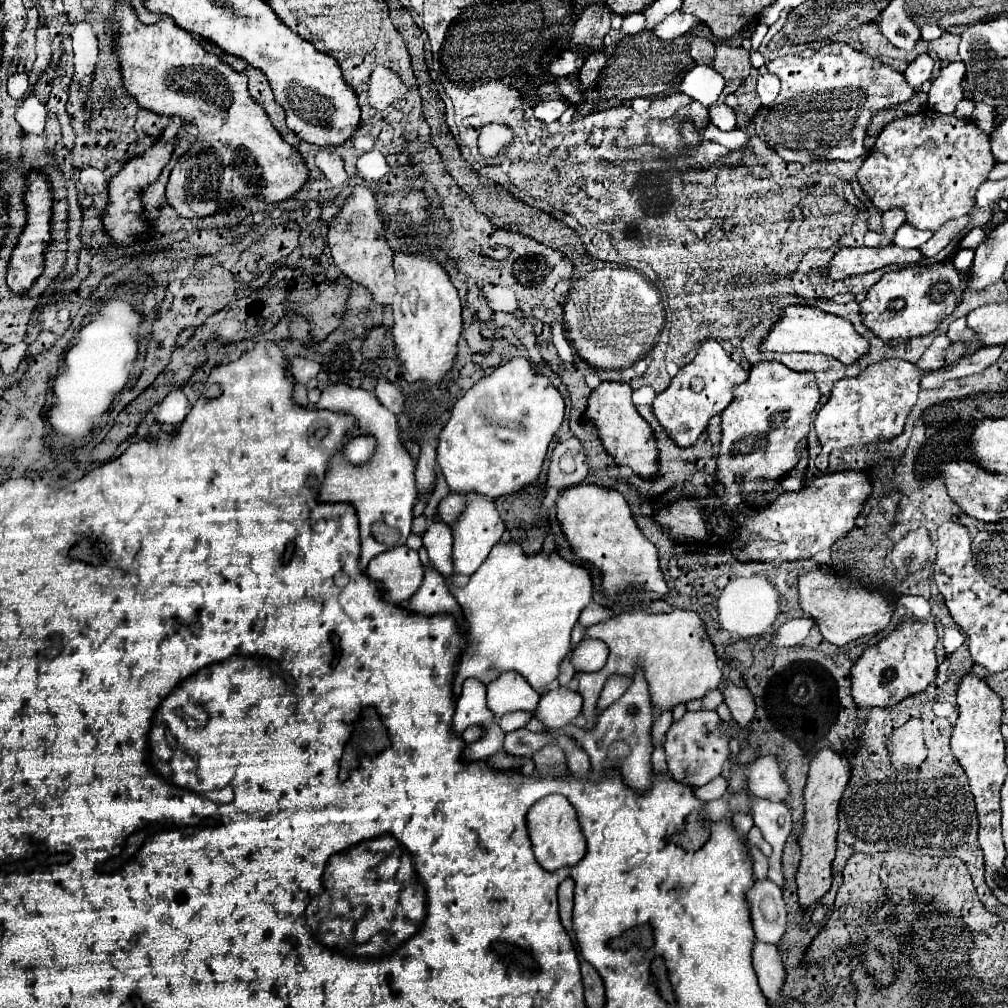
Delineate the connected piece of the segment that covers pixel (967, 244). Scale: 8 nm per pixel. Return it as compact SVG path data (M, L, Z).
M989 220L985 226L977 226L977 228L973 228L963 240L961 240L961 248L971 248L971 250L975 250L983 240L985 240L985 236L987 236L987 232L991 230L991 228L995 228L999 222L993 222L993 220Z

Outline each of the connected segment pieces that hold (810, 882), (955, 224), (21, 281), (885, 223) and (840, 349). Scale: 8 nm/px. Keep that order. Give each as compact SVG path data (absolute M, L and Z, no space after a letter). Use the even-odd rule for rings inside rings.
M821 748L809 768L807 784L805 784L805 818L803 818L803 832L799 836L801 846L801 860L797 868L797 894L799 894L799 910L809 908L819 898L823 898L831 888L831 862L835 858L835 840L839 828L839 800L843 796L845 786L851 778L851 764L847 756L841 756L833 748Z
M963 216L963 218L957 218L957 220L945 222L945 224L925 242L925 246L919 246L921 254L927 256L927 258L937 256L937 254L959 234L959 230L963 230L963 228L967 226L967 222L969 222L969 216Z
M31 170L27 174L27 190L25 190L25 198L23 198L25 206L27 206L27 224L23 228L23 234L19 236L9 266L7 266L7 286L11 292L15 294L25 294L35 280L43 274L43 262L45 262L45 250L51 242L51 222L53 222L53 190L49 180L39 172L39 170Z
M895 208L895 210L887 210L883 216L881 216L881 242L879 242L879 246L887 246L887 244L891 244L891 240L893 240L893 236L895 236L895 232L897 232L897 228L901 226L905 222L905 216L903 216L903 212L899 210L899 208Z
M787 306L779 320L771 326L759 350L769 352L813 352L813 354L827 354L843 364L853 364L861 356L869 352L869 342L855 332L853 324L845 318L821 312L811 306Z

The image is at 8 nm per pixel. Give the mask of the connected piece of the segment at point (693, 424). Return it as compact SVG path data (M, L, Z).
M707 340L701 344L697 356L691 364L683 366L673 378L667 390L655 396L653 400L653 414L659 424L665 428L669 438L681 448L693 446L701 432L707 428L711 416L721 414L733 400L733 388L745 382L749 374L741 368L741 364L733 362L723 346L717 340Z

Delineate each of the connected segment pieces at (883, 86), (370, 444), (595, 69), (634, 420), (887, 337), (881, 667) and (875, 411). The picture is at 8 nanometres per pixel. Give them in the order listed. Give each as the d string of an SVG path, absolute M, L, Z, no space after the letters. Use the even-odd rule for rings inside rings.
M845 42L827 44L817 52L807 48L801 56L781 56L767 62L765 66L771 74L775 74L781 80L781 90L769 108L765 106L755 114L753 126L757 136L787 162L813 164L831 160L853 160L863 156L865 154L863 140L871 116L877 110L891 108L895 104L909 100L911 94L915 92L905 82L901 72L885 66L877 58L869 58L859 50L853 50L853 46Z
M357 436L357 438L351 438L343 450L353 464L363 464L375 452L375 440L371 436Z
M593 52L593 54L587 56L583 68L579 70L579 86L581 86L581 90L587 90L595 82L595 78L599 76L605 62L607 62L605 52Z
M603 382L591 392L587 404L587 420L597 428L603 448L613 456L617 466L629 466L635 474L651 478L657 474L657 446L651 434L651 426L641 418L631 402L631 386L623 382Z
M951 260L887 272L861 302L863 324L887 344L899 344L913 336L925 336L933 332L949 314L953 314L965 288L967 272L955 270Z
M907 618L889 638L883 638L879 644L867 648L851 668L851 696L855 706L863 712L869 708L887 708L923 692L937 676L935 642L937 634L933 622Z
M881 360L867 366L853 378L843 378L833 384L829 400L817 412L815 430L823 446L823 454L835 448L875 444L897 438L905 428L905 418L917 402L919 382L925 372L917 370L907 360Z

